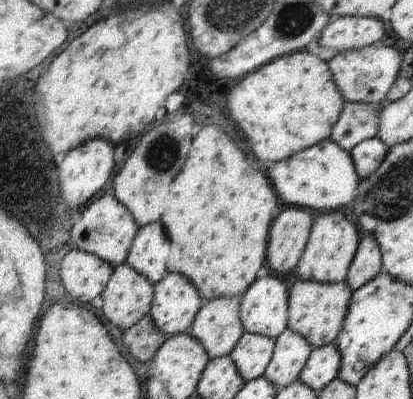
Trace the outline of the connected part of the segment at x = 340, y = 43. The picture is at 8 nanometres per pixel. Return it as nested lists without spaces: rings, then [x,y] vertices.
[[[340,16],[332,18],[316,43],[322,49],[343,52],[376,45],[384,37],[387,20],[378,18]]]

